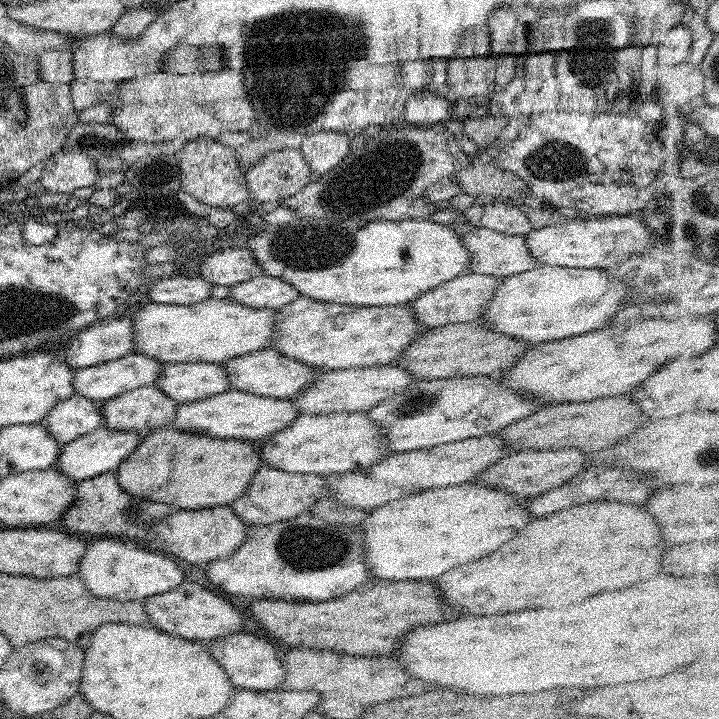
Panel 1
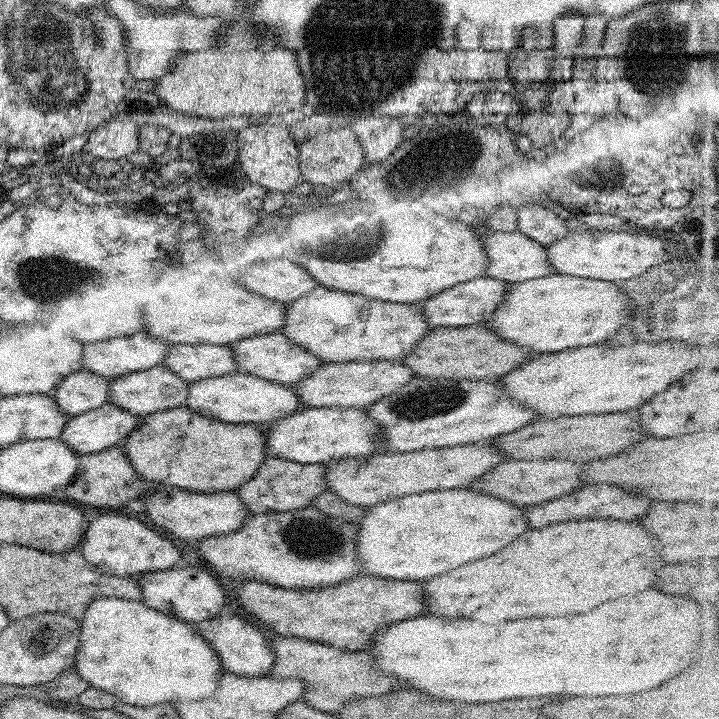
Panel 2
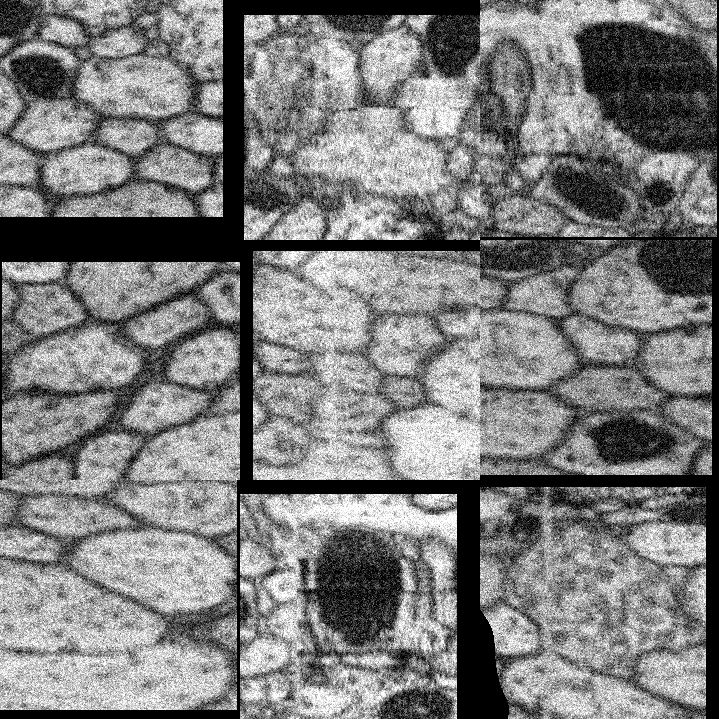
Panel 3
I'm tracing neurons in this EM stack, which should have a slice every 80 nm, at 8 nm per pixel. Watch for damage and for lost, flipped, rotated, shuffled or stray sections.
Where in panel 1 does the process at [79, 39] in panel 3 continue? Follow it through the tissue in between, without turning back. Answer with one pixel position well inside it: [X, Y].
[225, 269]

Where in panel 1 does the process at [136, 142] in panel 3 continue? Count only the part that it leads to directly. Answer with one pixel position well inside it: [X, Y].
[183, 383]

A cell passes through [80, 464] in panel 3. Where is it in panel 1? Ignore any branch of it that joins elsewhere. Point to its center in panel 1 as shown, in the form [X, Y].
[251, 665]

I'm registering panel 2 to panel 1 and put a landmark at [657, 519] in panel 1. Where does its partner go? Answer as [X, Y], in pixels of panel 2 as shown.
[666, 535]

